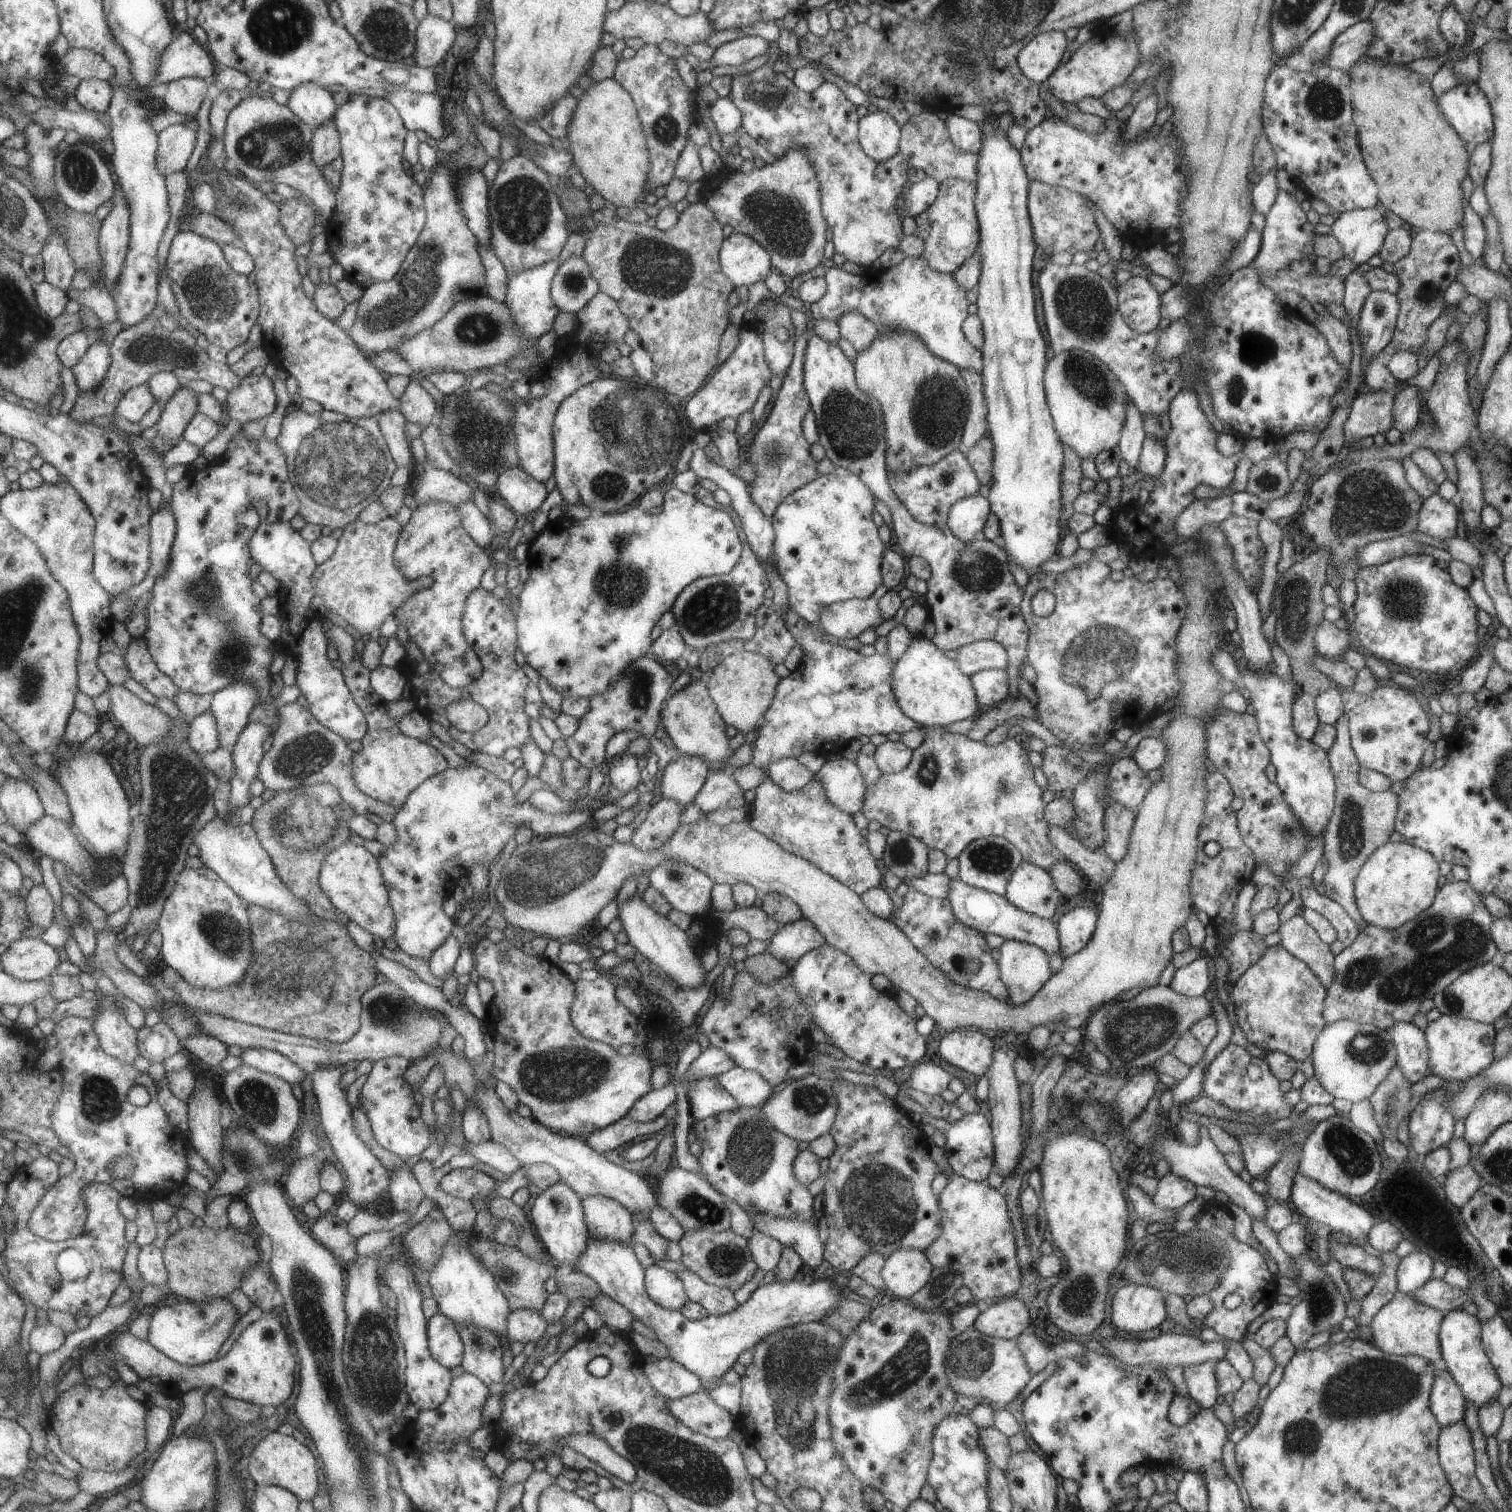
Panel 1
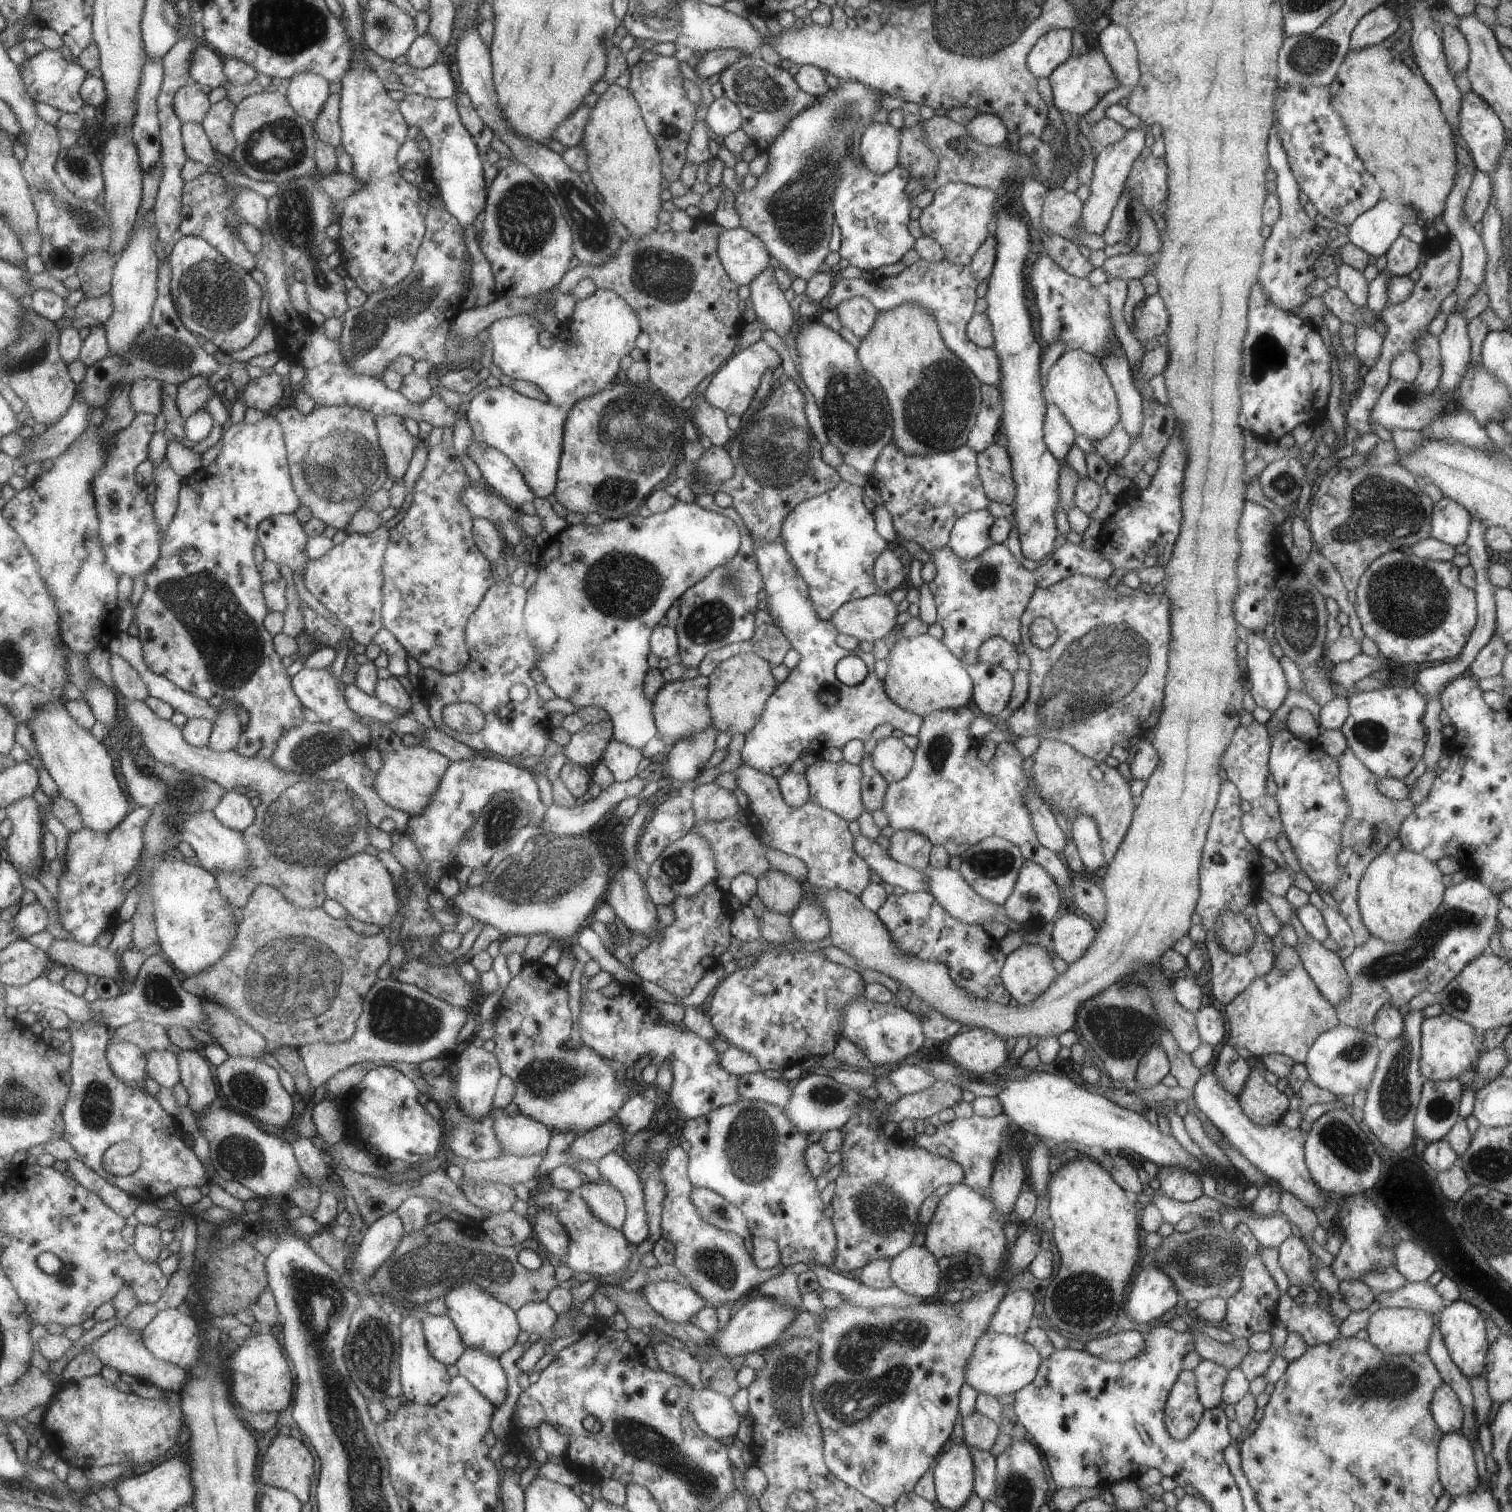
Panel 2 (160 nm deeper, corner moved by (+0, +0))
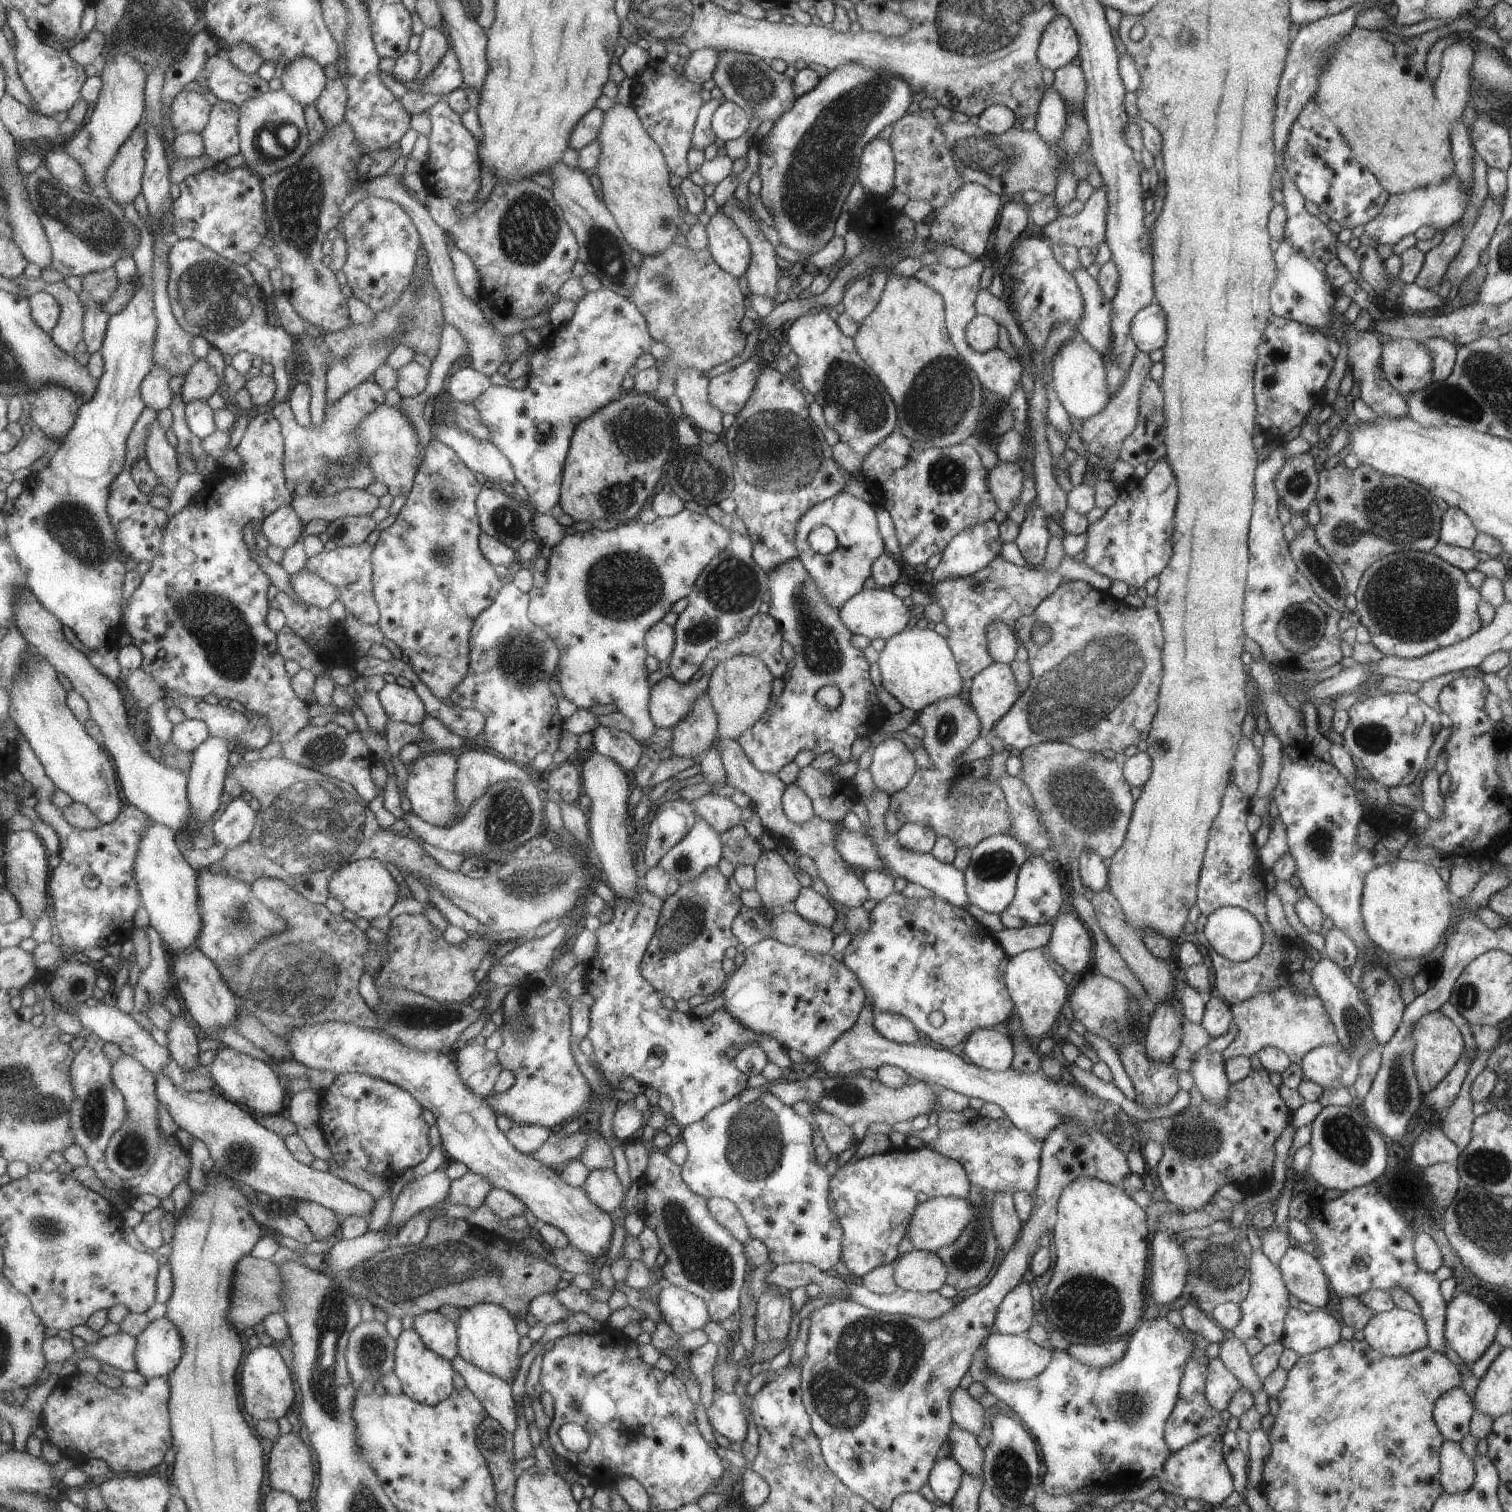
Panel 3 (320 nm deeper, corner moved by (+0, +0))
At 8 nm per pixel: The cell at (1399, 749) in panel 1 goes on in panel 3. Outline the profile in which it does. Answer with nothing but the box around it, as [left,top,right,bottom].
[1341,693,1441,789]

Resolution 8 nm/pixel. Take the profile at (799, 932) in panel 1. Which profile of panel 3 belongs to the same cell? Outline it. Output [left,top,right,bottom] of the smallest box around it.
[794,886,835,928]

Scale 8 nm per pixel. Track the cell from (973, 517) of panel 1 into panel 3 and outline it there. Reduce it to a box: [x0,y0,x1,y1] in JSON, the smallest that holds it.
[929,519,1001,582]

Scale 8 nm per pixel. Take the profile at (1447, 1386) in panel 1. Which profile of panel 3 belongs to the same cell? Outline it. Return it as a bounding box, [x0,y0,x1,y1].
[1432,1386,1474,1443]

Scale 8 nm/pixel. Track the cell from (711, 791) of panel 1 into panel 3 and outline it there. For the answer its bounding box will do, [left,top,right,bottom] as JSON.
[691,793,741,834]

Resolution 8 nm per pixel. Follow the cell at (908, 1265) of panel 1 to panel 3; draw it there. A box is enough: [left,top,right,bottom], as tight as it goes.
[894,1249,947,1293]

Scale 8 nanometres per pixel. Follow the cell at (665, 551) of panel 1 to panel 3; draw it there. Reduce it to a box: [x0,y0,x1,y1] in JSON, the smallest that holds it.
[528,508,729,744]

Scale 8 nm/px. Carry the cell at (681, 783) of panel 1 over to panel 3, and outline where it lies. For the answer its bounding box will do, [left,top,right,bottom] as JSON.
[669,692,717,758]

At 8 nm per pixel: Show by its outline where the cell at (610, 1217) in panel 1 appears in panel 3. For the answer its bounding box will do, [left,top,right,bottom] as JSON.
[580,1168,624,1212]

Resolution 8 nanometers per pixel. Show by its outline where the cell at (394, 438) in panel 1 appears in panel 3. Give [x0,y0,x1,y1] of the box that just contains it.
[356,403,427,497]

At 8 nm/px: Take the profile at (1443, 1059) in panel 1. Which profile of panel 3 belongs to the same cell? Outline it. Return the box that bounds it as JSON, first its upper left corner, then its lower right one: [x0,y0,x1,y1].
[1410,1009,1463,1095]

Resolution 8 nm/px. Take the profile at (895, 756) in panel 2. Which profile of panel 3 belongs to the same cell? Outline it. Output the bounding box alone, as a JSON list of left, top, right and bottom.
[868,739,917,796]

